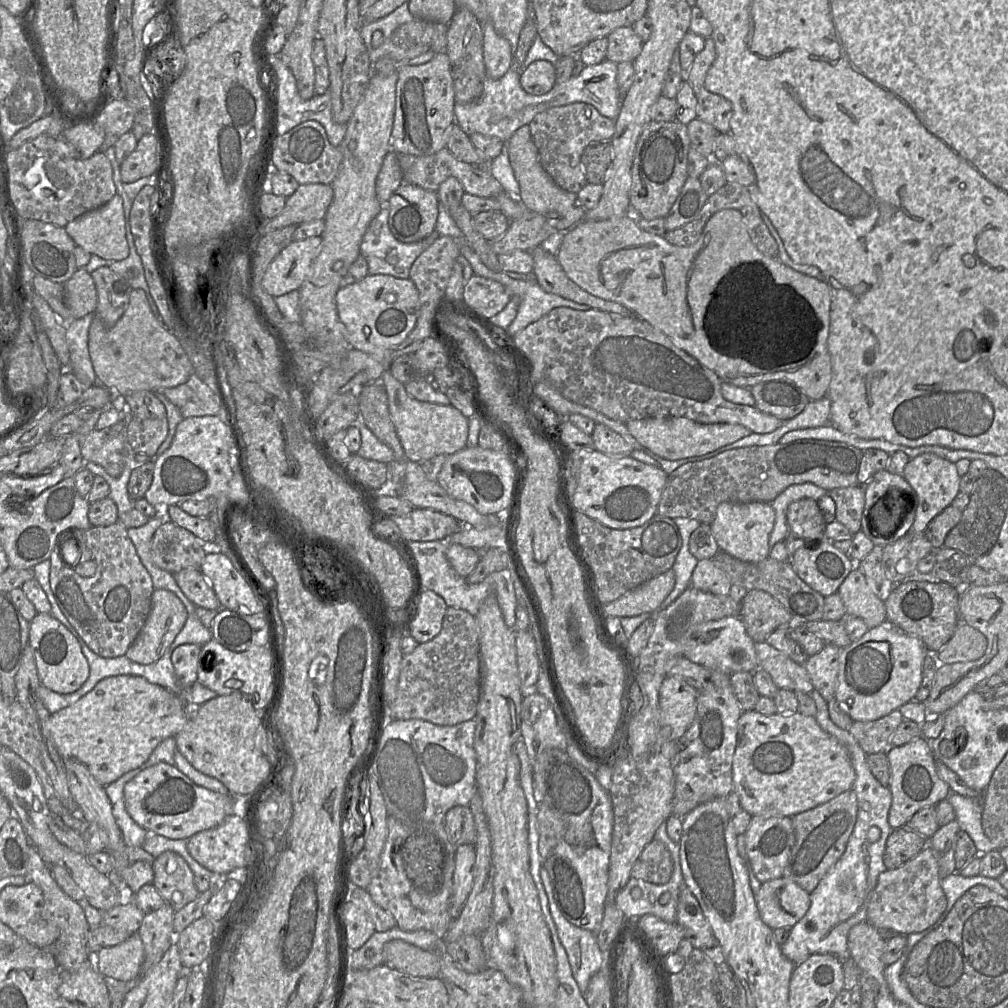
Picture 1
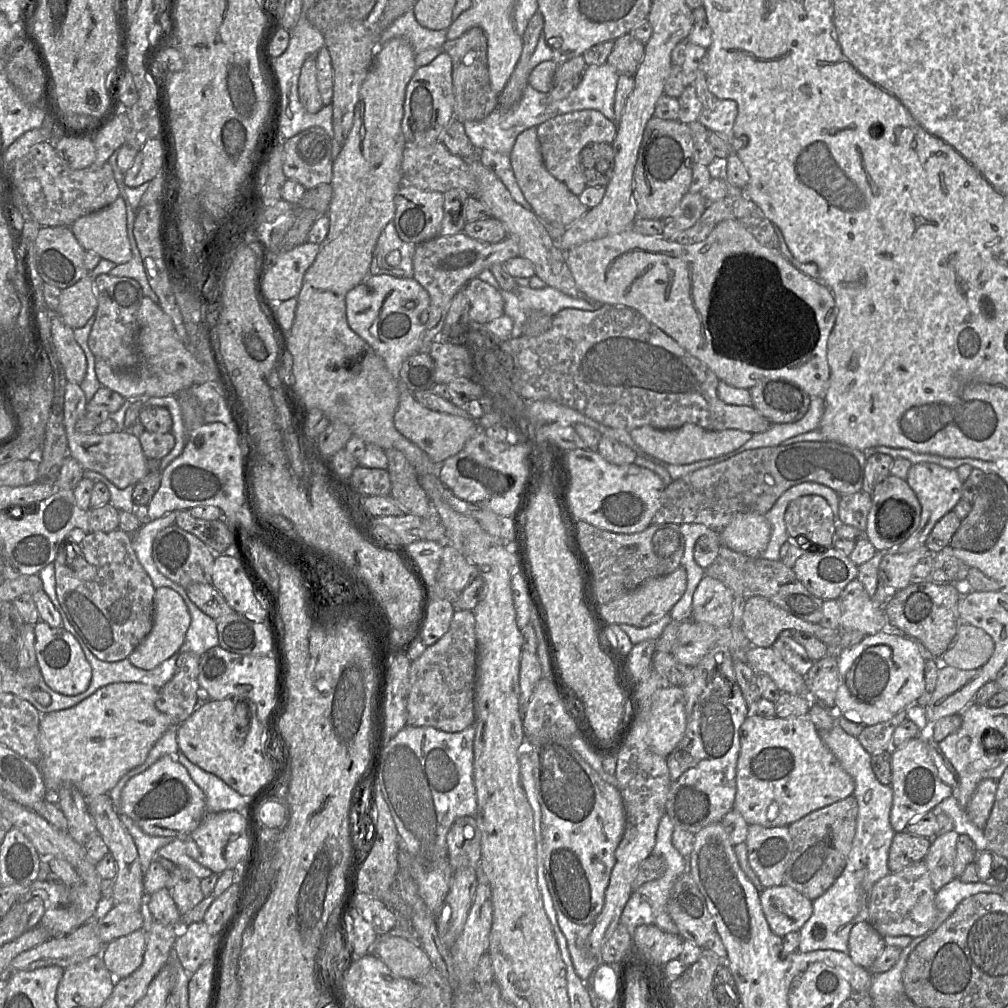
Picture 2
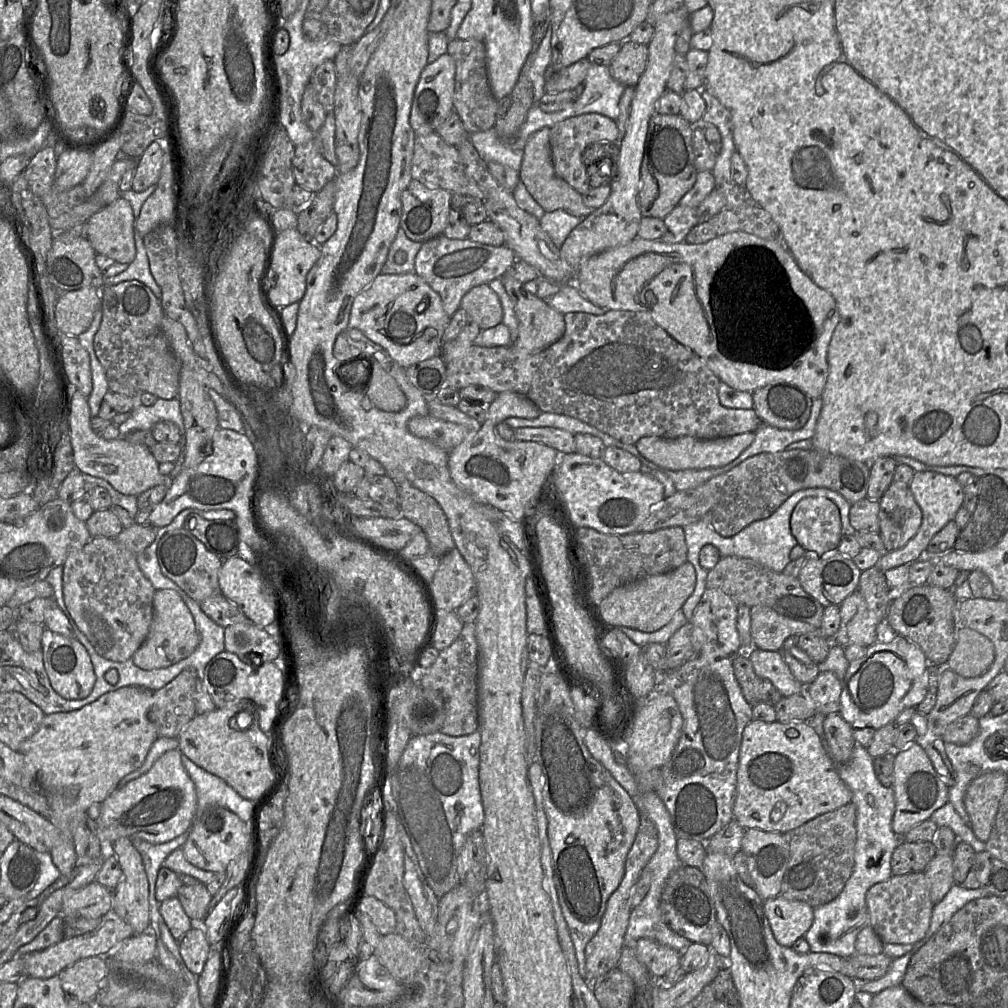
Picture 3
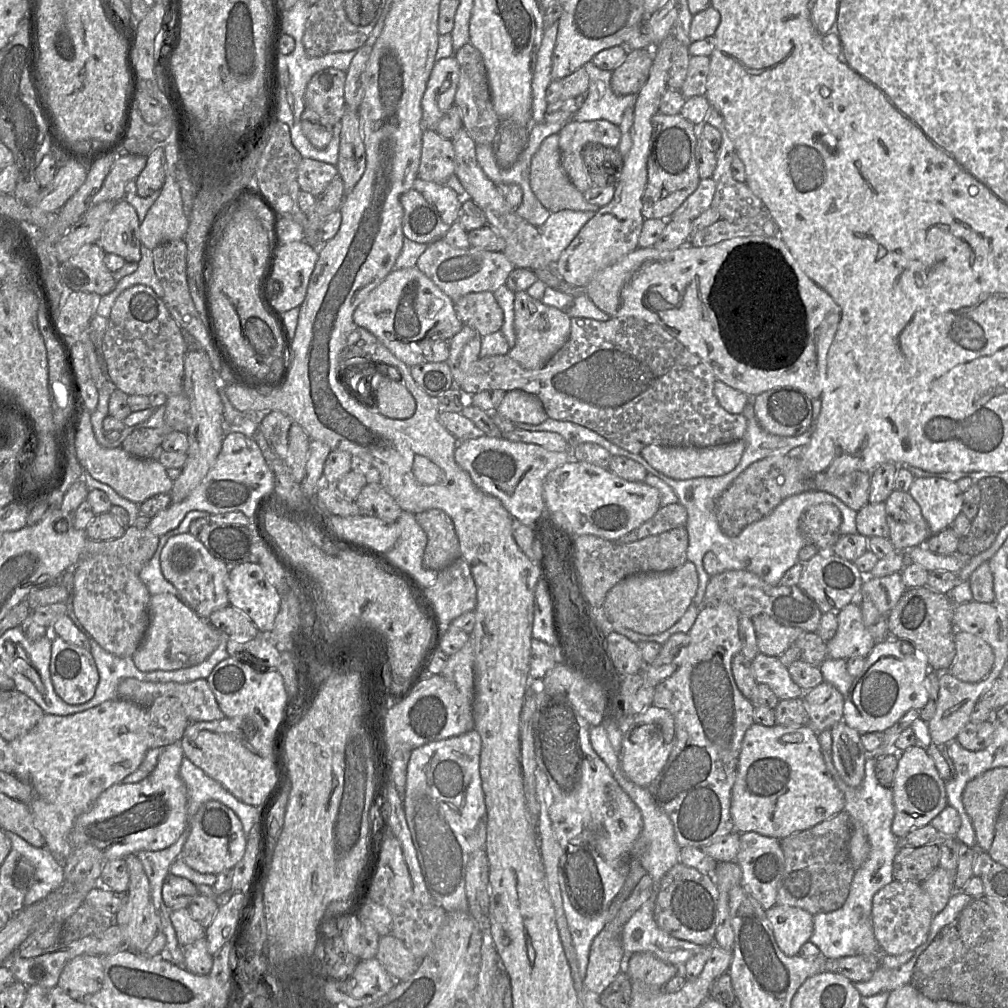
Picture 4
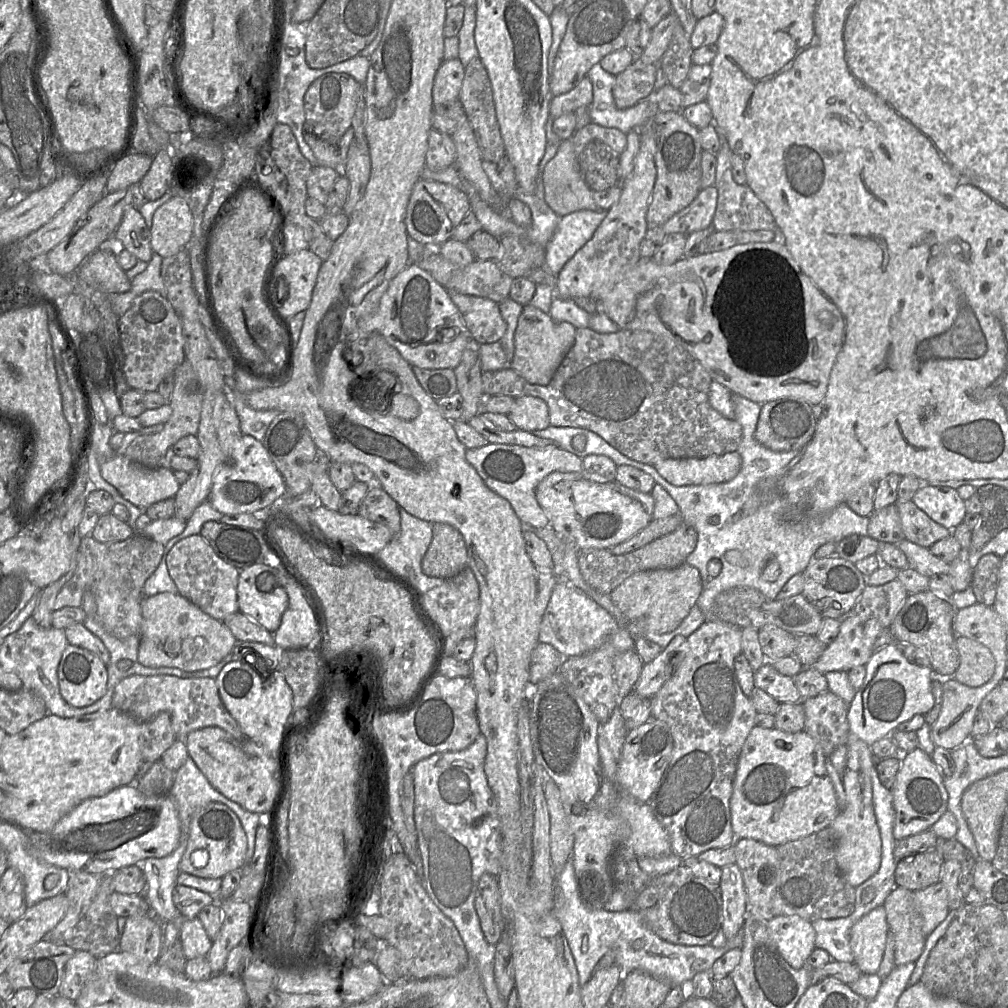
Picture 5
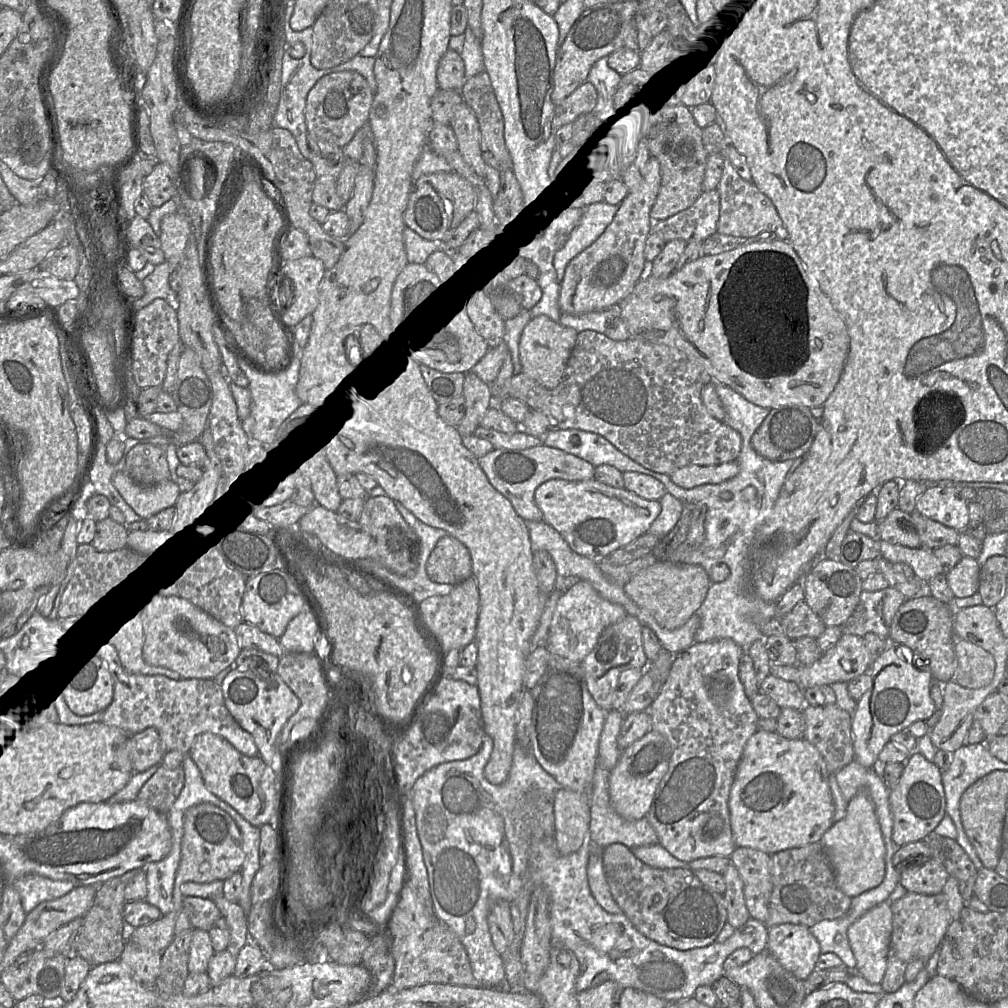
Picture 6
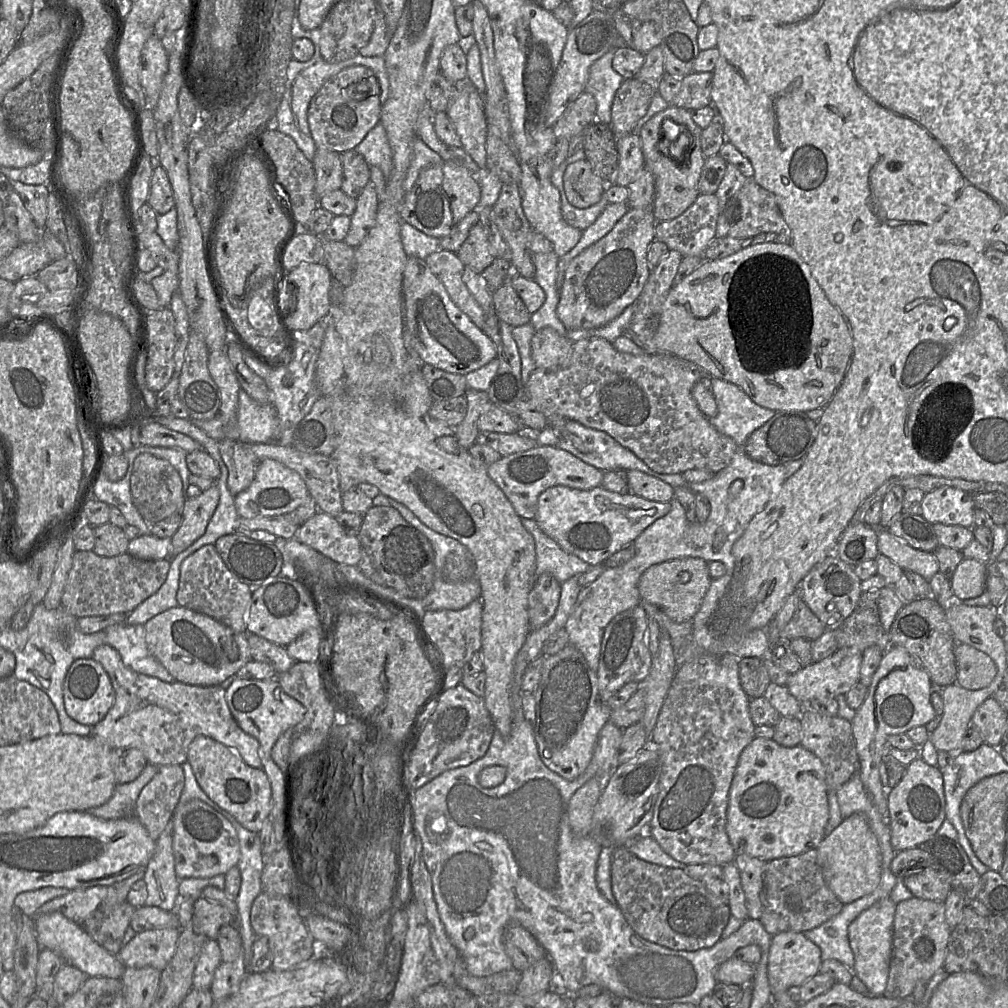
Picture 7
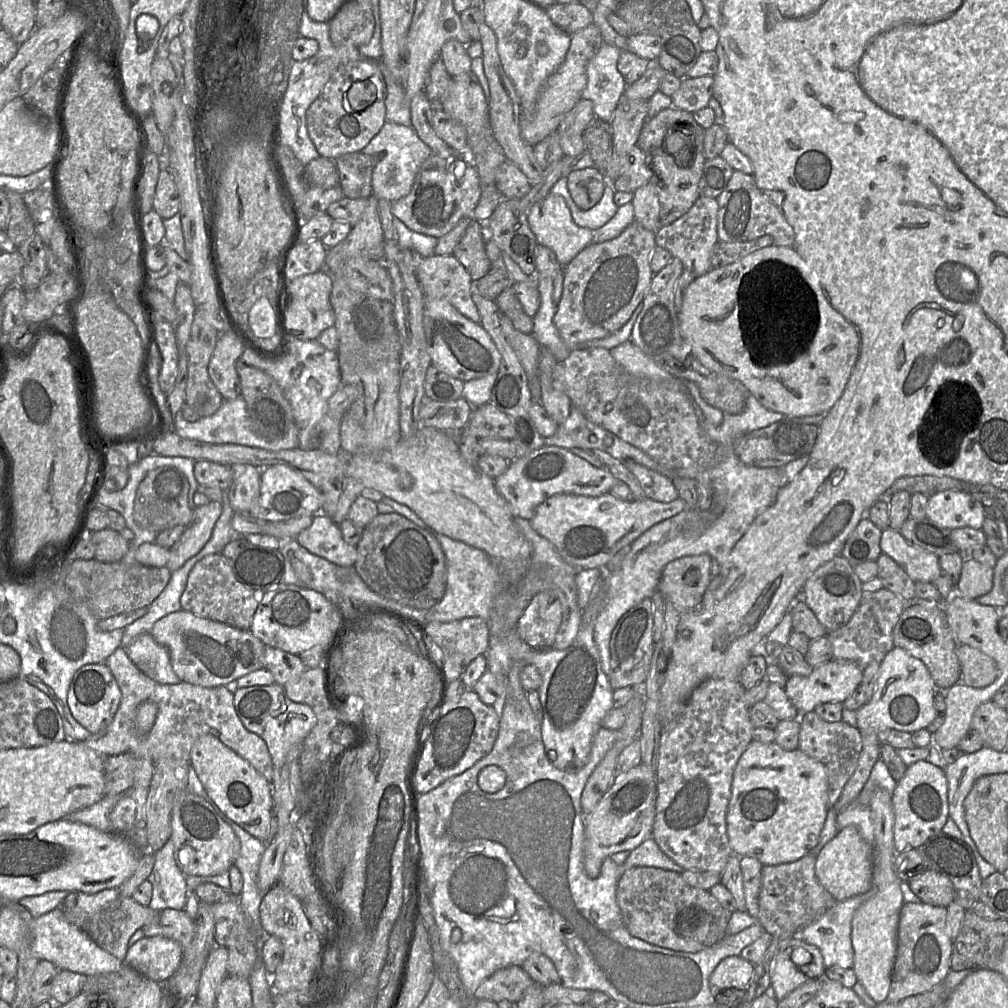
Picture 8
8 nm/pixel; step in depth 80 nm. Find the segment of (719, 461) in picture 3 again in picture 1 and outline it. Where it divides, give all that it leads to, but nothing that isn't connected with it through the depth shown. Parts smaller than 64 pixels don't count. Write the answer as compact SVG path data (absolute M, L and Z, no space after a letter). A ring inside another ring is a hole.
M684 417L644 418L626 423L630 434L644 447L666 460L702 456L752 433L738 424L701 424Z

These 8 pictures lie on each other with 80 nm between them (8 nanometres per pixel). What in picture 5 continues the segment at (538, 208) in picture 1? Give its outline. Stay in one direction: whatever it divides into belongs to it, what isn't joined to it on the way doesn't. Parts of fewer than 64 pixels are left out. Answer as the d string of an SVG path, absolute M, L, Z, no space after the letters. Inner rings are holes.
M571 139L561 141L557 153L543 168L542 180L545 202L561 217L579 210L603 210L595 203L592 189L583 177Z

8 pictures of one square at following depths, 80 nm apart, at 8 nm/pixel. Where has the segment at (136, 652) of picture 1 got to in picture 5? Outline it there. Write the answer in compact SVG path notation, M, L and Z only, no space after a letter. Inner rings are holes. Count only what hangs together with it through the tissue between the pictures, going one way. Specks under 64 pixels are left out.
M163 592L142 601L141 640L138 662L150 668L178 668L186 672L217 665L231 652L237 639L223 623L203 612L180 594Z

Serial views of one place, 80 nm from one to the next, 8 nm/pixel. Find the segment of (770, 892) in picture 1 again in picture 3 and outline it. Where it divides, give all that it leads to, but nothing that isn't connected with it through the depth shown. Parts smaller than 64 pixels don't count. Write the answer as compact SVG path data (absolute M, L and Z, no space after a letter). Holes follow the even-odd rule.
M778 895L775 898L765 900L763 906L773 935L782 946L791 948L797 939L804 937L813 923L814 908L805 902L789 900Z

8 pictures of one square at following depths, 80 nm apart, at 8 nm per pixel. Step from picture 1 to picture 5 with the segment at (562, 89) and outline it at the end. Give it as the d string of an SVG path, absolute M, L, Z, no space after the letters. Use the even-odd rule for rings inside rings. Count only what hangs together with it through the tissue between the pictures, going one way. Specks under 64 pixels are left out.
M600 63L594 64L587 76L593 87L593 100L589 105L592 123L628 133L631 130L639 130L658 112L656 104L652 104L648 99L641 100L627 109L617 108L613 97L615 76L605 71Z

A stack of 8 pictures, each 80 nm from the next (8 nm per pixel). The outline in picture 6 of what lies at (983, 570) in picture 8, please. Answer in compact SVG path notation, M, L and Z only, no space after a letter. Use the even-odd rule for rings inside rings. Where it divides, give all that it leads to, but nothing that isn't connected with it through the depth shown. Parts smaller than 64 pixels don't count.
M963 556L950 570L946 576L955 597L966 598L978 592L980 569L977 559Z

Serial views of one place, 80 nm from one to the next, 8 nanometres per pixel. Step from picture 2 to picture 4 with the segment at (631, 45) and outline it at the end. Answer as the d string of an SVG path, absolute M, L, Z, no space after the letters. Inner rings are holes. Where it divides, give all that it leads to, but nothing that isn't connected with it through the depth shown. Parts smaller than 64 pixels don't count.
M650 49L628 50L625 59L612 71L611 88L617 95L637 95L646 83L652 65Z

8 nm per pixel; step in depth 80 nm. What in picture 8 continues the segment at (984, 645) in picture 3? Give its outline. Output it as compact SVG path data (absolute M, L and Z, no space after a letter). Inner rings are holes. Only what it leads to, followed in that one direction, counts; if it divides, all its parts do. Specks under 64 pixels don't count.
M958 645L957 656L960 663L960 682L965 686L982 689L996 679L995 661L980 650L968 645Z

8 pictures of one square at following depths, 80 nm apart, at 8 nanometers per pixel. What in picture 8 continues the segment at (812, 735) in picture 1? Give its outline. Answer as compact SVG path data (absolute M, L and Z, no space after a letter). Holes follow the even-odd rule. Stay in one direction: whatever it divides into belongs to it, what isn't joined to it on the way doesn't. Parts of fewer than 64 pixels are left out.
M752 740L734 770L726 822L733 854L753 857L763 864L779 865L799 860L818 845L829 809L826 767L800 749L787 751L775 741Z

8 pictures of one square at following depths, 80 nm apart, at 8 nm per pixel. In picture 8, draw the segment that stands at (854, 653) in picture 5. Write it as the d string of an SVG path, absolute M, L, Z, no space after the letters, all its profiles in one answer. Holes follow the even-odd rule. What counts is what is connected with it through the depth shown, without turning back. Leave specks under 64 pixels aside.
M831 659L813 668L809 676L791 675L788 677L785 690L788 698L797 708L800 715L815 711L815 707L822 703L842 703L860 686L863 669L849 661Z

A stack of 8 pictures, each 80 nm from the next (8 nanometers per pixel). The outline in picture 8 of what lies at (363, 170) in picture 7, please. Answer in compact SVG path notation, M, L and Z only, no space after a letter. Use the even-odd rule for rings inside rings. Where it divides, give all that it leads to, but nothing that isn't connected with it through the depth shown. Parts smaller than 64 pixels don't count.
M360 151L346 153L333 160L339 173L339 185L345 197L368 199L373 195L373 169L383 157L384 154L370 156Z

